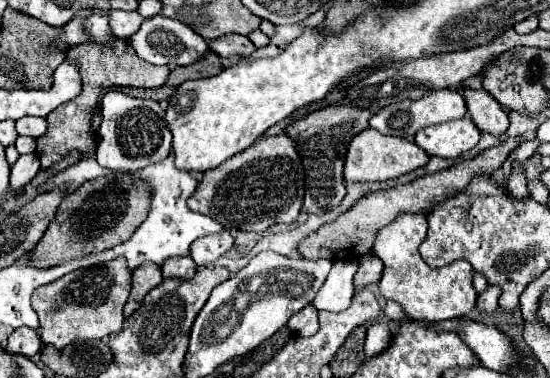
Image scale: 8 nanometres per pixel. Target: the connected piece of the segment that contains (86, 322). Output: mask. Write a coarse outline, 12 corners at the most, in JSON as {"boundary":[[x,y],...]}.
{"boundary":[[124,257],[32,293],[40,337],[62,349],[122,329]]}

